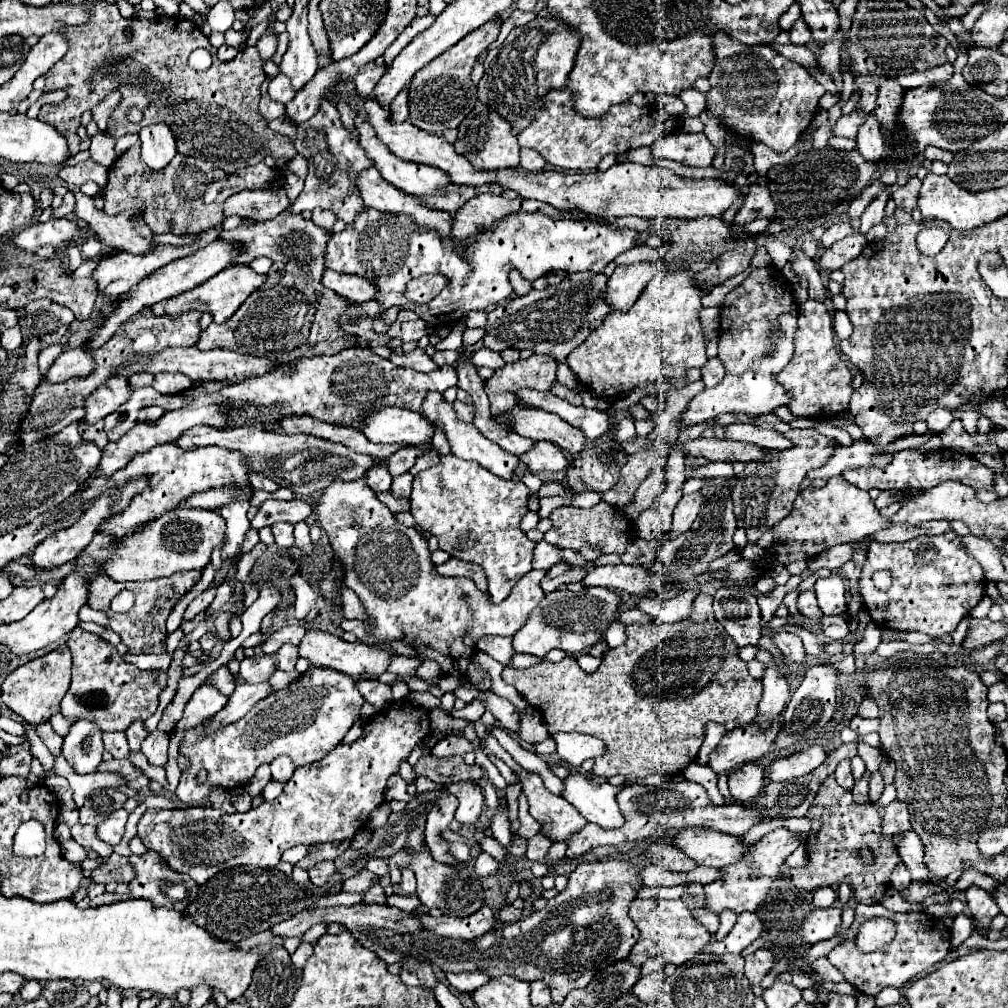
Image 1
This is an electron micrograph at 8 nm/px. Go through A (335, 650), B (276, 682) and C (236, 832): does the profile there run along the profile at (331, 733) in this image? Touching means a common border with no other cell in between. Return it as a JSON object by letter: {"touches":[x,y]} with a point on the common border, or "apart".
{"A":{"touches":[334,669]},"B":{"touches":[288,684]},"C":{"touches":[319,759]}}

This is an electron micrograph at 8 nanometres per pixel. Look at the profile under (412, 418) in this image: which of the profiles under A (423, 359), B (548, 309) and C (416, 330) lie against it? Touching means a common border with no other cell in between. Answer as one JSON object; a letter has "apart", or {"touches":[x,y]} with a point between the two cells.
{"A":"apart","B":"apart","C":"apart"}

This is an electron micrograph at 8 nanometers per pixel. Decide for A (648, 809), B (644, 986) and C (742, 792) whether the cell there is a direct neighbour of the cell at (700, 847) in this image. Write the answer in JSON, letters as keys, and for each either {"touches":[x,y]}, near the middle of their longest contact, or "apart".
{"A":{"touches":[710,829]},"B":"apart","C":"apart"}

